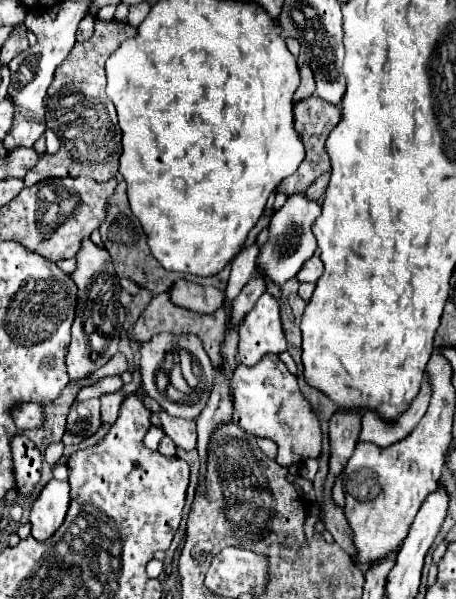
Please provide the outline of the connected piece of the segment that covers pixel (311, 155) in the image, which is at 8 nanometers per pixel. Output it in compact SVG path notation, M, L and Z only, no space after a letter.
M317 94L311 96L311 100L303 100L299 104L295 104L295 130L305 146L305 160L301 162L299 170L285 178L281 184L279 184L279 192L283 192L285 196L293 196L297 192L305 192L319 176L323 176L325 172L329 172L329 156L327 156L327 150L325 150L325 142L327 142L327 136L329 132L337 126L337 122L341 120L341 108L339 106L333 106L329 102L325 102L323 98L319 98Z

